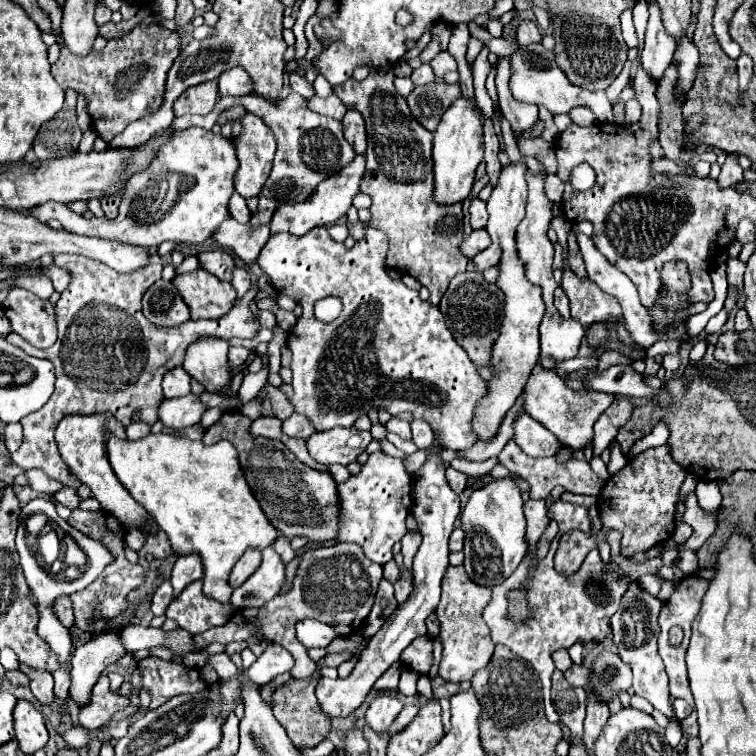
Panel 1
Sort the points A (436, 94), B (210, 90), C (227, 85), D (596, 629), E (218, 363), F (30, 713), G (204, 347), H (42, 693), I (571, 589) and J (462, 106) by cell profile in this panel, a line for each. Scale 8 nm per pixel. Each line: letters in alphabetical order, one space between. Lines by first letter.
A
B
C
D I
E G
F
H
J

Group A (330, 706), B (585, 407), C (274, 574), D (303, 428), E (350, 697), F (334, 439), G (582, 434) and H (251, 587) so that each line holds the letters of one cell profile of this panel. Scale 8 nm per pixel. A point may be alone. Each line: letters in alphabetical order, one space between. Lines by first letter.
A E
B G
C H
D
F

